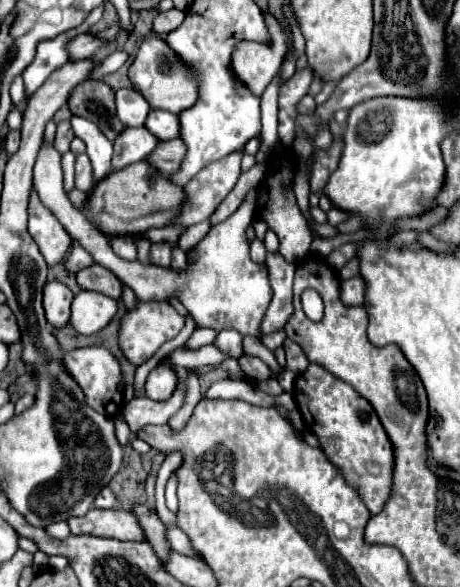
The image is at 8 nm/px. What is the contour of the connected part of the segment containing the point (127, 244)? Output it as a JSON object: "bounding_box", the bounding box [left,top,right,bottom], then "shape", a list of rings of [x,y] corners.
{"bounding_box":[111,238,137,260],"shape":[[[115,238],[111,248],[119,258],[125,258],[125,260],[135,260],[137,258],[137,246],[129,238]]]}

